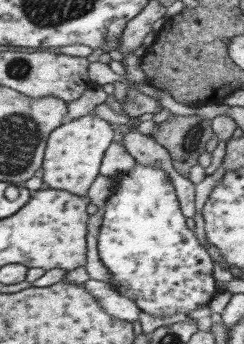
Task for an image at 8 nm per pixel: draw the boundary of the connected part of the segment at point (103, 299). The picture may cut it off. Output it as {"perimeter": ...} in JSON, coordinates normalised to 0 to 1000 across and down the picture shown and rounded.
{"perimeter":[[[361,808],[340,820],[340,837],[455,924],[520,939],[566,933],[570,898],[553,881],[496,860],[451,826]]]}

